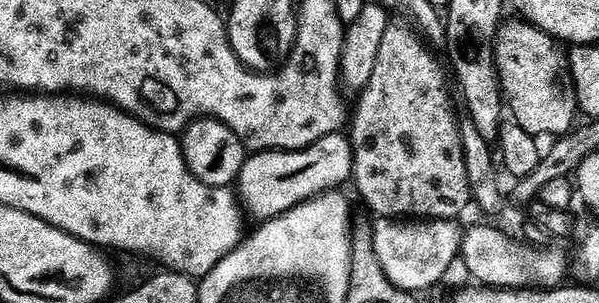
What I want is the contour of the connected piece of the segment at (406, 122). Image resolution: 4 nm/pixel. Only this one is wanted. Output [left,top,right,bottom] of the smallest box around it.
[350,23,473,221]

